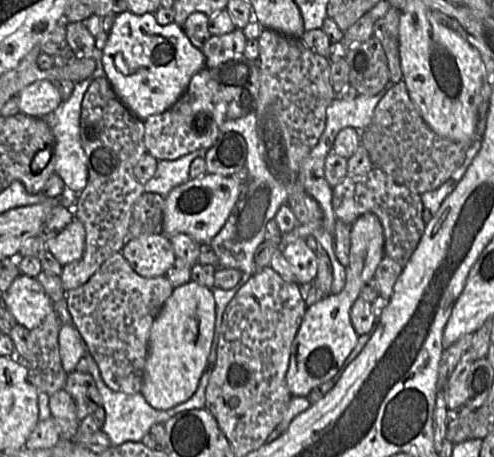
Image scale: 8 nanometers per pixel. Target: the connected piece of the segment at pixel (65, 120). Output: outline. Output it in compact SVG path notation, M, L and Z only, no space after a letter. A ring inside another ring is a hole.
M94 47L92 50L92 58L96 63L94 72L86 79L76 82L71 96L67 100L62 101L53 112L44 117L40 117L44 118L55 138L54 155L56 155L56 164L54 172L62 178L65 183L66 190L70 194L81 193L86 187L88 181L87 158L80 139L80 116L82 100L92 81L98 77L105 76L101 50Z

